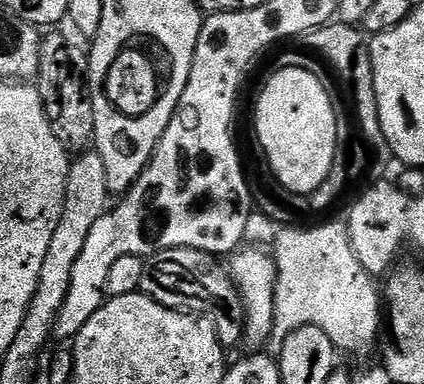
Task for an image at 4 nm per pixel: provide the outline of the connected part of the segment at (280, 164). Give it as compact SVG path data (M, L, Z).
M300 66L280 70L264 86L256 102L255 141L264 149L274 176L289 195L313 194L330 176L336 146L340 142L340 126L336 123L336 106L316 74Z

